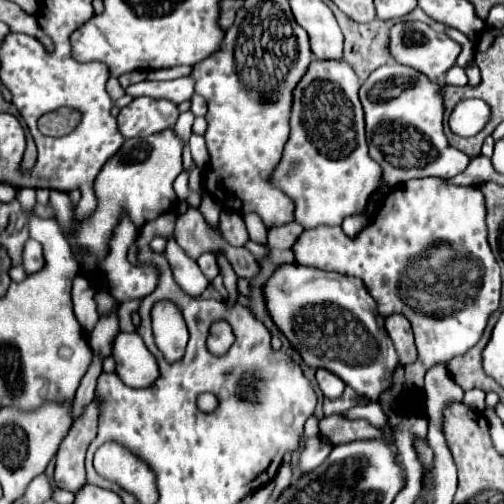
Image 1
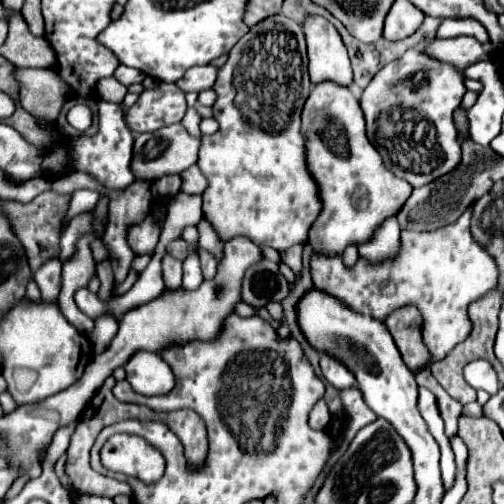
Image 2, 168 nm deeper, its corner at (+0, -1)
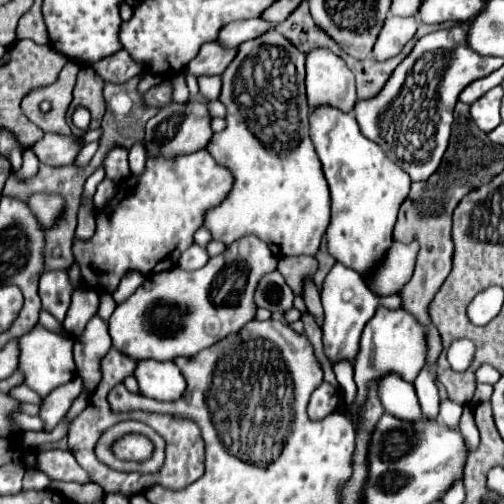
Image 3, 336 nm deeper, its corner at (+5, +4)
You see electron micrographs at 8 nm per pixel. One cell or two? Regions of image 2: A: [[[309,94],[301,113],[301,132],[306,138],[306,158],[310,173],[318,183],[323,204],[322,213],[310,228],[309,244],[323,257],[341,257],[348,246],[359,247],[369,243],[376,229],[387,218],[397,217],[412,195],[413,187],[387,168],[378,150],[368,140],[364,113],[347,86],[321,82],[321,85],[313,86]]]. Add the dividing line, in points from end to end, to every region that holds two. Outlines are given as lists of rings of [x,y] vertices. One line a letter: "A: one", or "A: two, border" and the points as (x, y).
A: one

